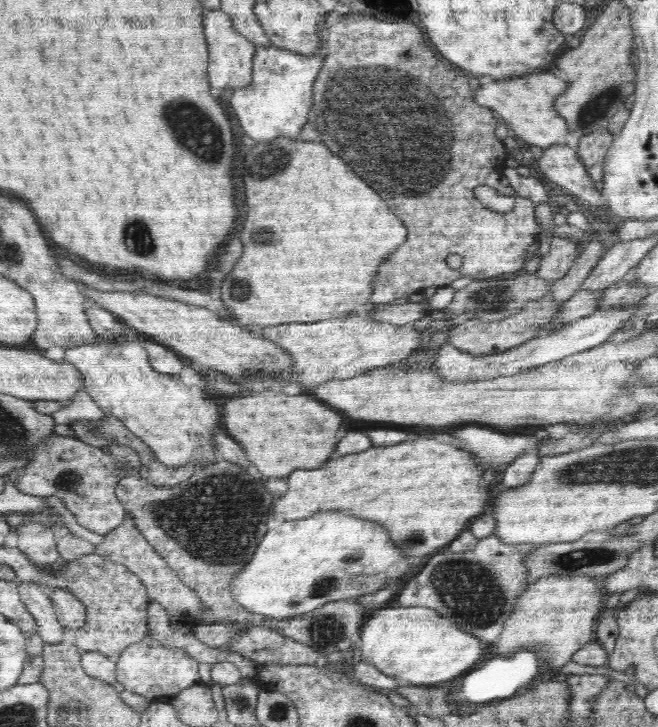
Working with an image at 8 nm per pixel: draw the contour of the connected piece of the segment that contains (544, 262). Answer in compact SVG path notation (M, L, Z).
M553 237L549 252L542 257L536 276L548 283L566 276L579 257L581 248L581 243L567 237Z

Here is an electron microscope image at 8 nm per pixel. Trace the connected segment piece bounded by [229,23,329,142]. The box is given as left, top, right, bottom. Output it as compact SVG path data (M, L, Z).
M327 24L320 25L317 33L322 39L323 50L314 56L304 56L272 46L257 47L250 84L234 89L229 97L234 116L250 138L264 142L278 137L296 139L304 124L308 123L308 115L313 105L312 86L327 56L325 42L328 28Z

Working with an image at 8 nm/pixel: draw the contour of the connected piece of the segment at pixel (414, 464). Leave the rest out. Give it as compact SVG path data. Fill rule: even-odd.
M430 438L430 440L418 440L418 442L402 442L402 444L394 444L394 446L376 446L376 448L369 448L366 452L360 452L360 454L348 454L348 456L342 456L342 458L336 458L336 460L328 460L324 466L320 466L320 468L316 468L316 470L296 470L296 472L292 472L290 476L285 478L287 483L286 493L284 496L280 496L278 500L275 500L273 504L273 518L282 518L282 520L300 520L300 518L310 518L312 514L316 514L316 512L326 512L336 511L343 512L344 514L354 514L356 518L368 518L368 520L372 520L372 522L380 522L386 530L388 530L388 534L390 534L390 538L392 538L392 542L404 552L404 554L408 554L408 556L426 556L426 554L435 554L439 552L442 547L450 544L460 536L460 534L469 530L469 522L471 521L470 516L478 517L484 512L488 512L491 508L491 502L488 500L494 500L494 494L488 494L488 490L486 488L480 488L480 478L482 478L482 472L484 470L480 470L476 464L474 464L474 458L470 456L470 452L464 452L464 450L458 450L458 448L454 448L454 446L450 446L450 444L442 444L442 442L438 442L438 440L434 440L434 438Z

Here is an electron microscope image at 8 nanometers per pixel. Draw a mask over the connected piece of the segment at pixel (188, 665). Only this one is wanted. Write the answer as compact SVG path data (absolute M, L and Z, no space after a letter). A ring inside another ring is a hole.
M147 633L144 638L119 653L116 678L124 685L125 690L141 694L153 702L168 702L182 690L201 684L198 664L197 660L188 656L183 650L164 647Z

